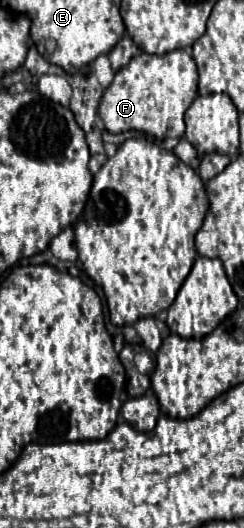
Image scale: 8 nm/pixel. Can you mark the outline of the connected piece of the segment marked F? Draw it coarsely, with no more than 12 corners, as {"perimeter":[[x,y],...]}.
{"perimeter":[[186,50],[138,54],[104,90],[108,132],[184,134],[198,94]]}

